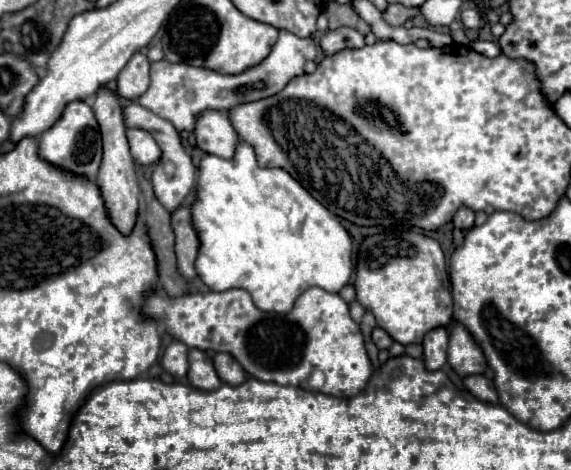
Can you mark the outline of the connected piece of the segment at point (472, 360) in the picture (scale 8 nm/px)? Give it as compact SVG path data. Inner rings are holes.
M456 324L450 330L450 346L448 346L448 364L458 376L482 374L486 370L486 360L480 346L472 340L466 328Z

